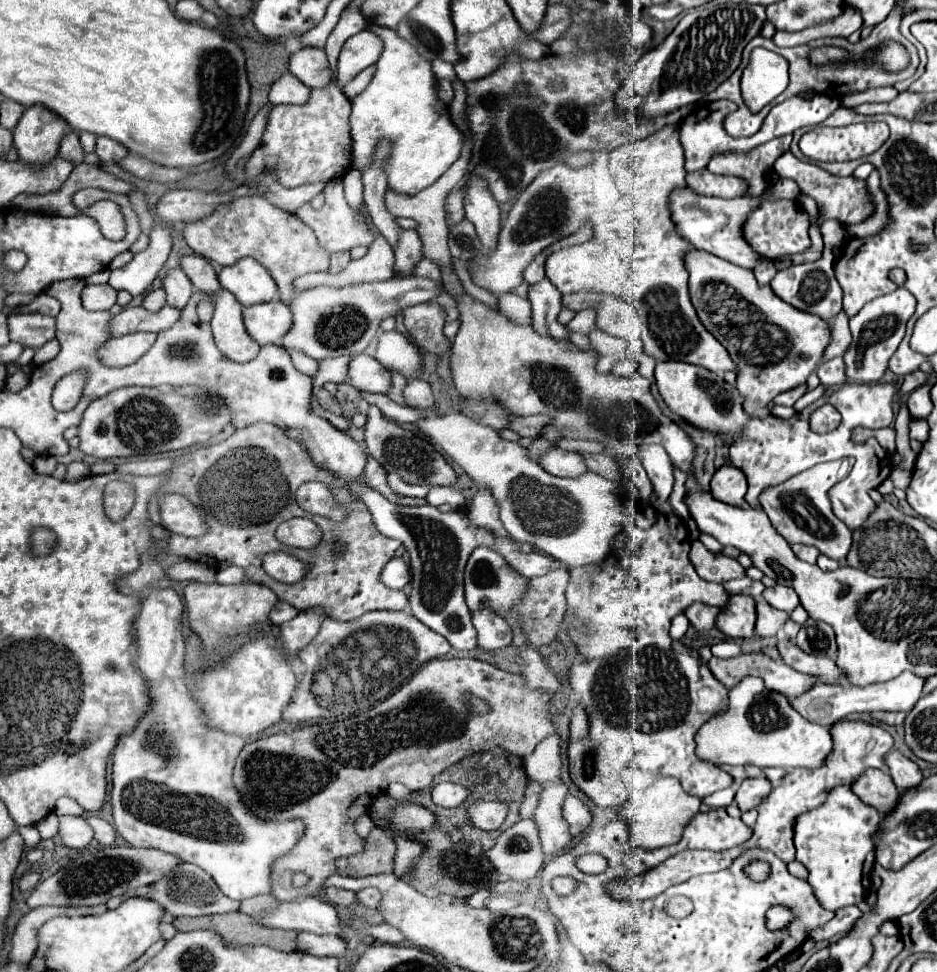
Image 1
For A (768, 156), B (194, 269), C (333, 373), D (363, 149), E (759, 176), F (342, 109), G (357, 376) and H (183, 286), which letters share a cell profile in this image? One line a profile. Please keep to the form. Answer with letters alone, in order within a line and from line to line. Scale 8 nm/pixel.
A E
B
C
D
F
G
H

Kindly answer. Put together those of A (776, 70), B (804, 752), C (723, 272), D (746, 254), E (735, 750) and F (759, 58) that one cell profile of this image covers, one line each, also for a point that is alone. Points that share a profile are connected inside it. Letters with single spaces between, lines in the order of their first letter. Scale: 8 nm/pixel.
A F
B E
C
D

